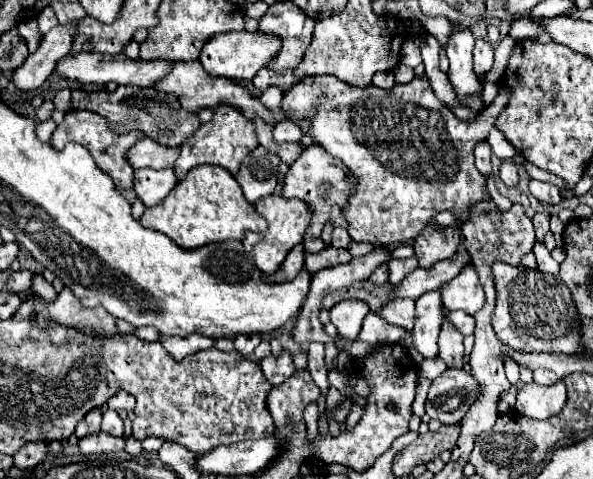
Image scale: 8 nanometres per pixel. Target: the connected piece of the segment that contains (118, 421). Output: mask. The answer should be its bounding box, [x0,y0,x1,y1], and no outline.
[101,409,123,437]

